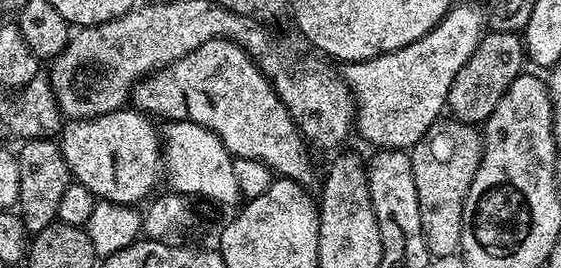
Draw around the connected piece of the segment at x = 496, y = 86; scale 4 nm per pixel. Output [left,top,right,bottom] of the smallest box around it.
[447,30,525,124]

